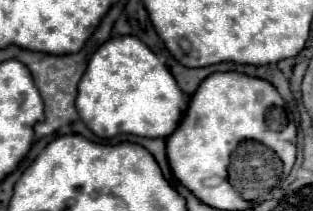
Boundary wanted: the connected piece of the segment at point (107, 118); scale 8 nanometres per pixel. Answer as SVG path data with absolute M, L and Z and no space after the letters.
M113 36L89 60L77 86L77 112L85 126L99 138L135 134L167 138L187 112L189 96L181 94L165 64L135 36Z

